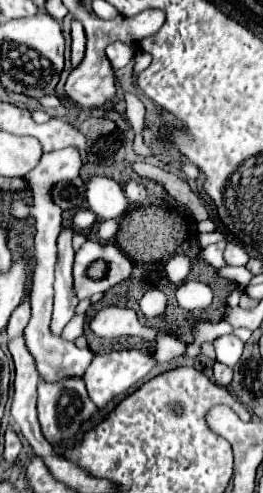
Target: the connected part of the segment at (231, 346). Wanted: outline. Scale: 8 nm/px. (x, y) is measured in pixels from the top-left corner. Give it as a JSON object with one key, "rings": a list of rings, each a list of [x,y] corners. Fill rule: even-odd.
{"rings":[[[233,334],[217,338],[213,342],[213,346],[215,346],[215,352],[217,352],[217,362],[227,364],[231,368],[237,364],[237,360],[241,358],[241,352],[243,352],[243,342]]]}

